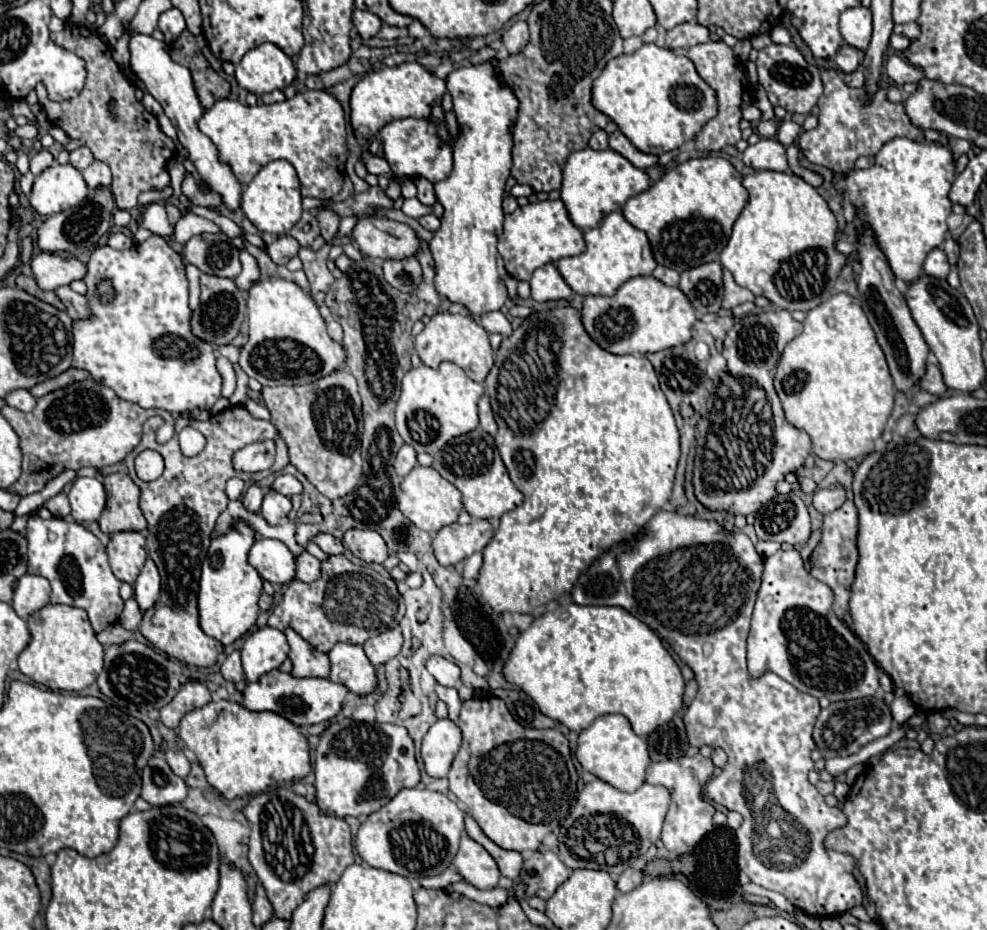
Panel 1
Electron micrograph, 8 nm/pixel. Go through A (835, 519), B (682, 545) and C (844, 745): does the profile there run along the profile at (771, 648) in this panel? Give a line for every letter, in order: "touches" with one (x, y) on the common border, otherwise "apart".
A: touches (825, 585)
B: touches (747, 640)
C: touches (854, 699)

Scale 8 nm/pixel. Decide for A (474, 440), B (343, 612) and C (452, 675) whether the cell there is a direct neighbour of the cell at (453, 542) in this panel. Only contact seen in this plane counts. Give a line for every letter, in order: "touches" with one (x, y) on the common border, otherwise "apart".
A: touches (481, 518)
B: apart
C: apart

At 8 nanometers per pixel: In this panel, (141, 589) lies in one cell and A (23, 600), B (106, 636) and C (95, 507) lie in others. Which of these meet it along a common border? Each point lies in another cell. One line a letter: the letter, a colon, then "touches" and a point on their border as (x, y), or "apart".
A: apart
B: apart
C: apart

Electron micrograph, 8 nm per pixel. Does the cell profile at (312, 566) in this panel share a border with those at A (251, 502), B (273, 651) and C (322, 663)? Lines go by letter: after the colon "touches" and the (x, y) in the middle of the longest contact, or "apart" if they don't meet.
A: apart
B: apart
C: apart

